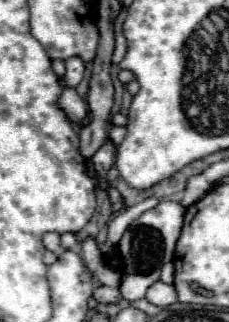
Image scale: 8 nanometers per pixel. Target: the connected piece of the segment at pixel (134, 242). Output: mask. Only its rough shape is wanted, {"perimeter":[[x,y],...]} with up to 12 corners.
{"perimeter":[[160,201],[120,241],[124,299],[136,301],[174,259],[184,207]]}

